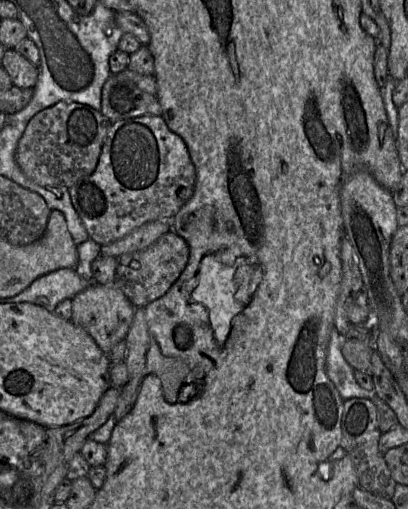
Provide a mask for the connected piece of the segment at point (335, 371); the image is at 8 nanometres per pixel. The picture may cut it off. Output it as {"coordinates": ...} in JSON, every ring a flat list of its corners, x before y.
{"coordinates":[[334,328,331,330,326,351,326,374,342,400,354,397,371,399,374,397,375,391,368,391,360,387,354,378,354,369,347,363,341,353,342,338,337,330]]}

